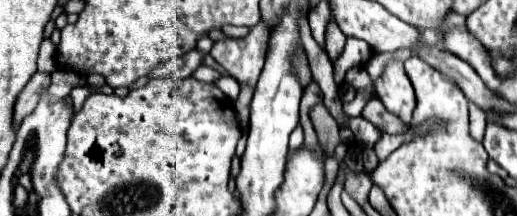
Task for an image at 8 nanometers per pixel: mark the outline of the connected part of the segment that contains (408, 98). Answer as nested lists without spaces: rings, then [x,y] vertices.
[[[402,61],[386,63],[382,75],[374,81],[374,93],[386,105],[388,111],[404,119],[404,123],[410,123],[416,97],[410,79],[404,73]]]

